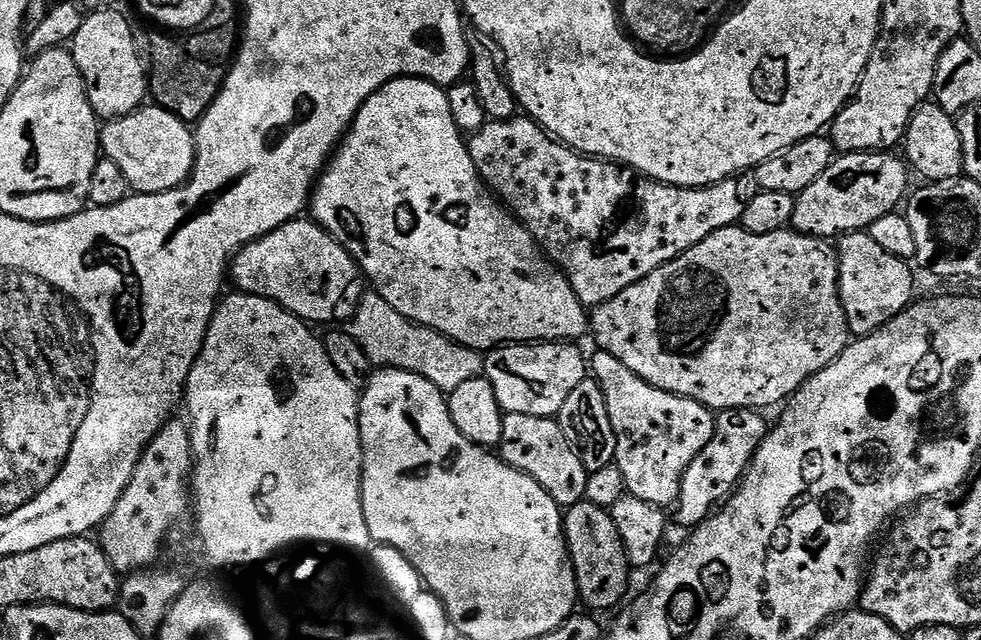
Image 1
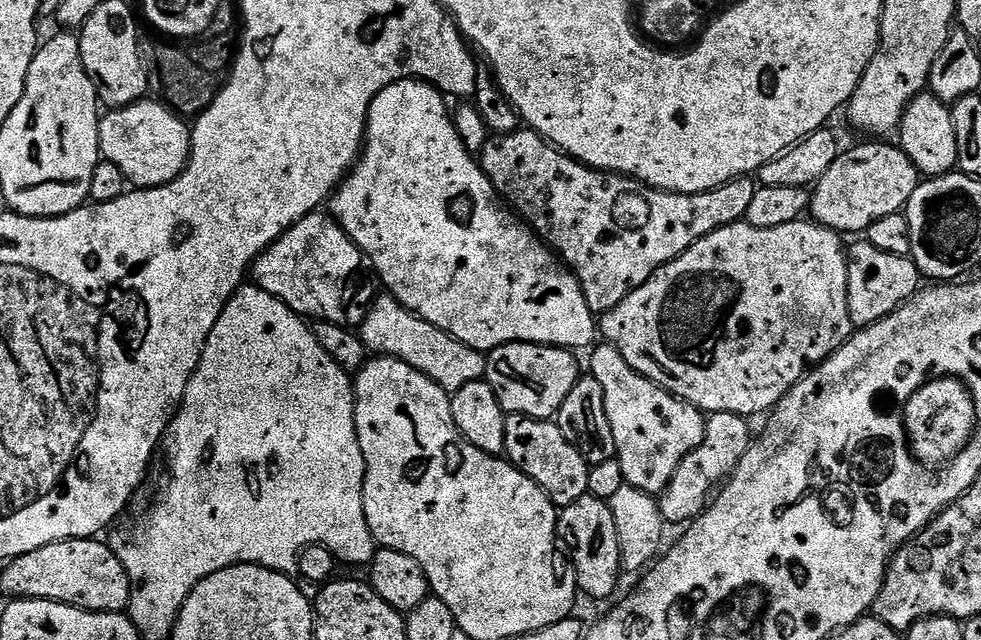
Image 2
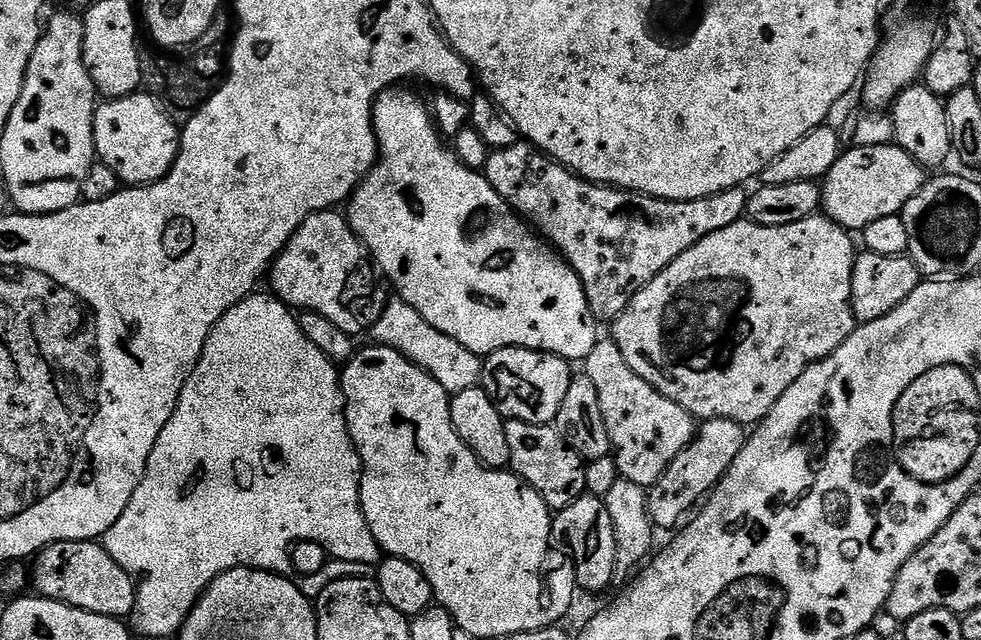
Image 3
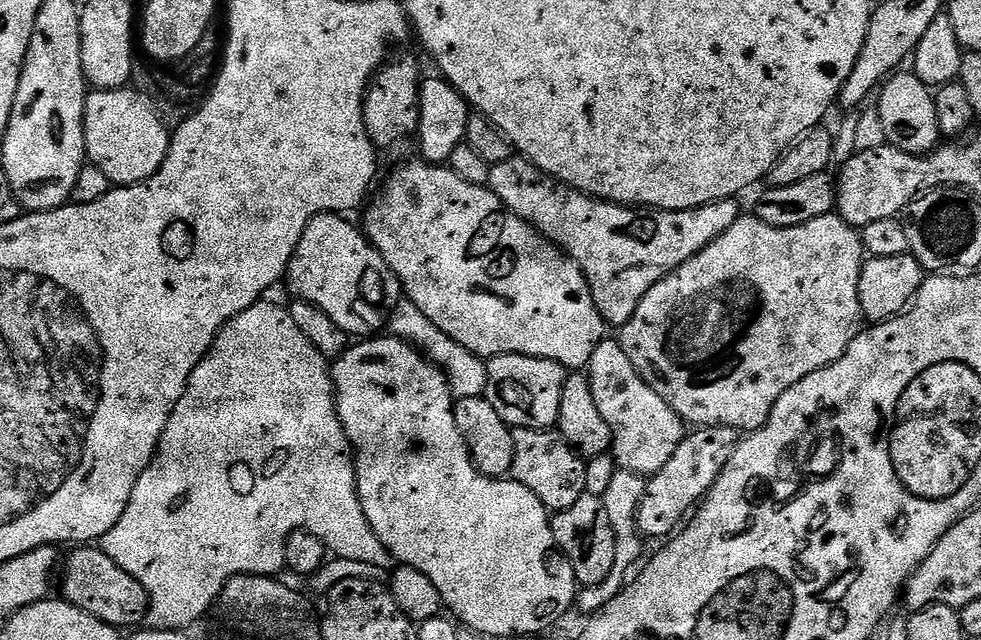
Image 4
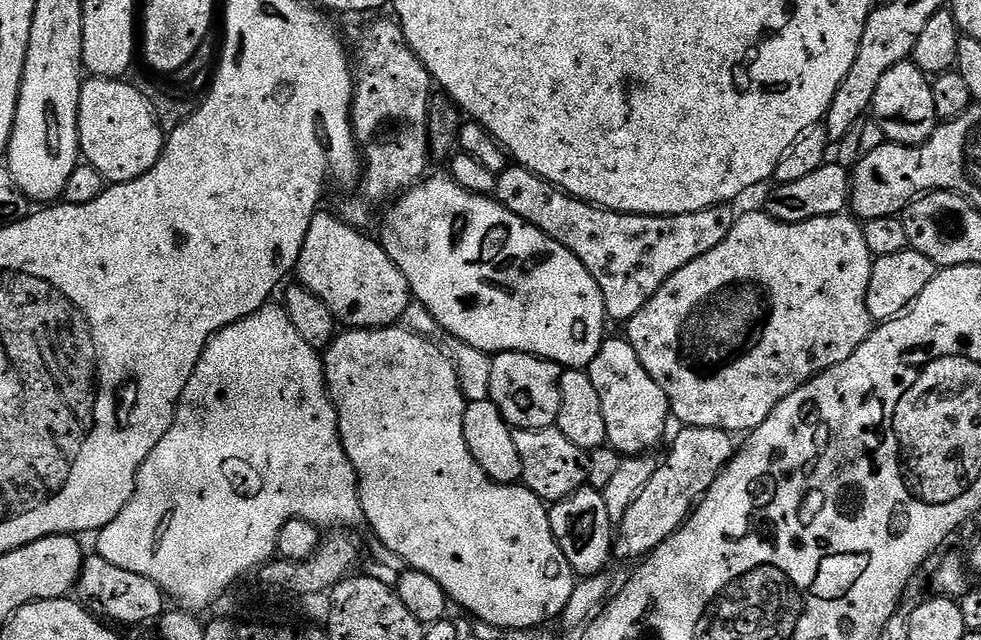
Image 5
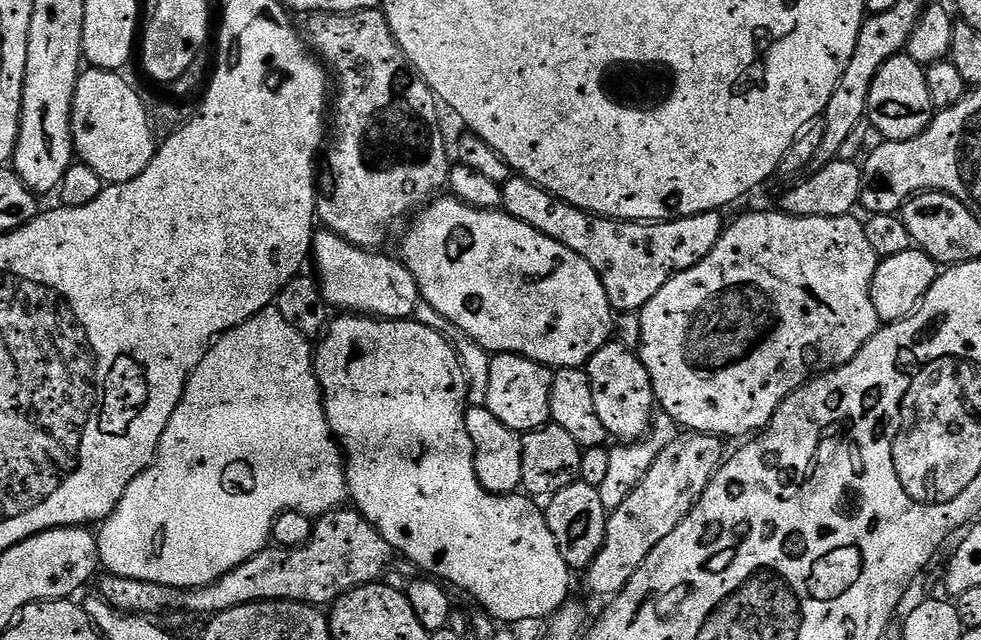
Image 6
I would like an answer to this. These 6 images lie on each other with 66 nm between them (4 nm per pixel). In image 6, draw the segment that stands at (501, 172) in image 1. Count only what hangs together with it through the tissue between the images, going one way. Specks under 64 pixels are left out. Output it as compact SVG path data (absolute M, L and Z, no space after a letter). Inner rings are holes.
M513 175L502 185L502 191L503 211L518 218L518 222L526 222L526 226L534 226L534 230L554 238L554 242L562 242L562 246L574 250L574 254L586 258L586 262L594 266L616 314L639 313L646 302L650 302L662 286L666 286L670 277L702 262L702 258L714 250L726 227L726 220L720 217L723 215L719 211L659 222L610 220L594 216L552 196L525 176Z

